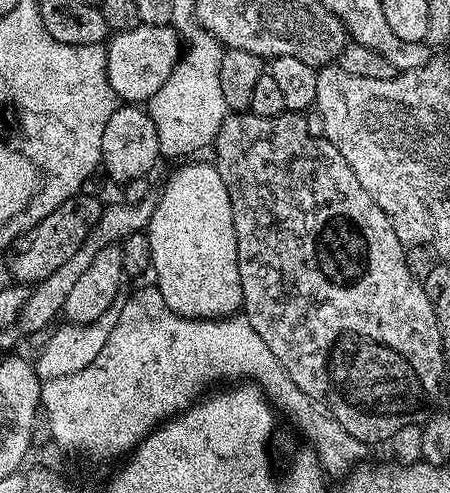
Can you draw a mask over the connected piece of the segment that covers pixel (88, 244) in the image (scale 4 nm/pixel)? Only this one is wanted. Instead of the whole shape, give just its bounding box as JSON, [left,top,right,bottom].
[19,200,153,333]

